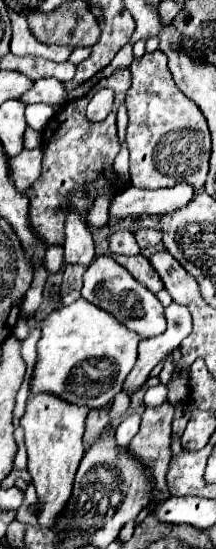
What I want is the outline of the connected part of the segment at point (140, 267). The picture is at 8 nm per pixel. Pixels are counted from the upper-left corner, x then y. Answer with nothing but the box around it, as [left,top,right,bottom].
[105,251,163,293]

